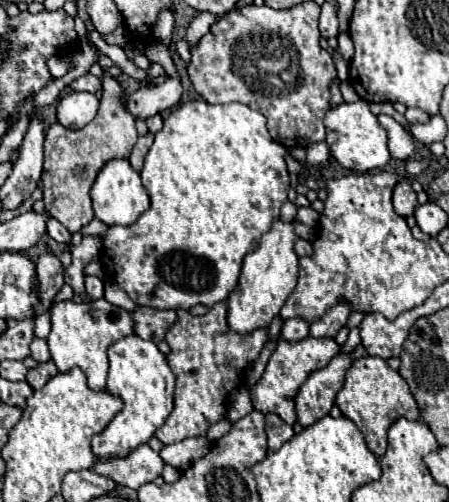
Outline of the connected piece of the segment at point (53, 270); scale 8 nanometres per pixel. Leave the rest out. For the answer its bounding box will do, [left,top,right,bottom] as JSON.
[35,254,65,316]

